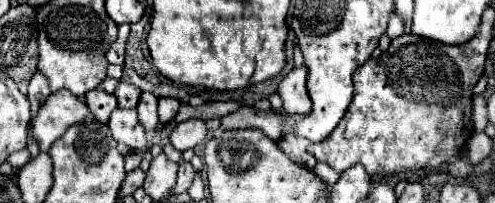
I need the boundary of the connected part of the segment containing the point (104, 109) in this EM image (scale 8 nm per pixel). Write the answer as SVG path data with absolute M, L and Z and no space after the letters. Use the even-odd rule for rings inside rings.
M102 89L88 91L84 99L86 99L86 105L88 105L90 113L92 113L92 115L96 117L96 121L100 121L100 123L106 123L108 117L110 117L110 113L118 107L116 97L114 97L114 95L108 95L108 93L102 91Z

